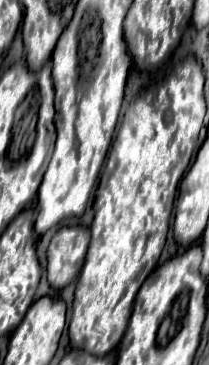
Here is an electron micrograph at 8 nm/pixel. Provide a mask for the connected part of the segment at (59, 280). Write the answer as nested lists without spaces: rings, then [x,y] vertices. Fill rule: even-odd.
[[[84,226],[62,228],[52,238],[48,248],[48,282],[54,290],[62,290],[78,278],[88,242],[90,230]]]

